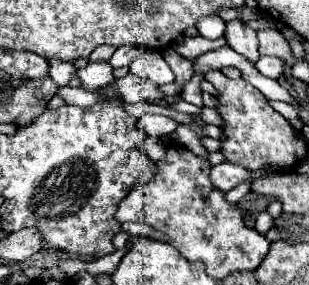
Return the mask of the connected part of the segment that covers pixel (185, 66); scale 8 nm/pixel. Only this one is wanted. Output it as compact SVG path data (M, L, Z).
M171 47L162 51L162 56L175 74L175 82L183 88L185 82L188 82L194 75L192 62L181 57Z

